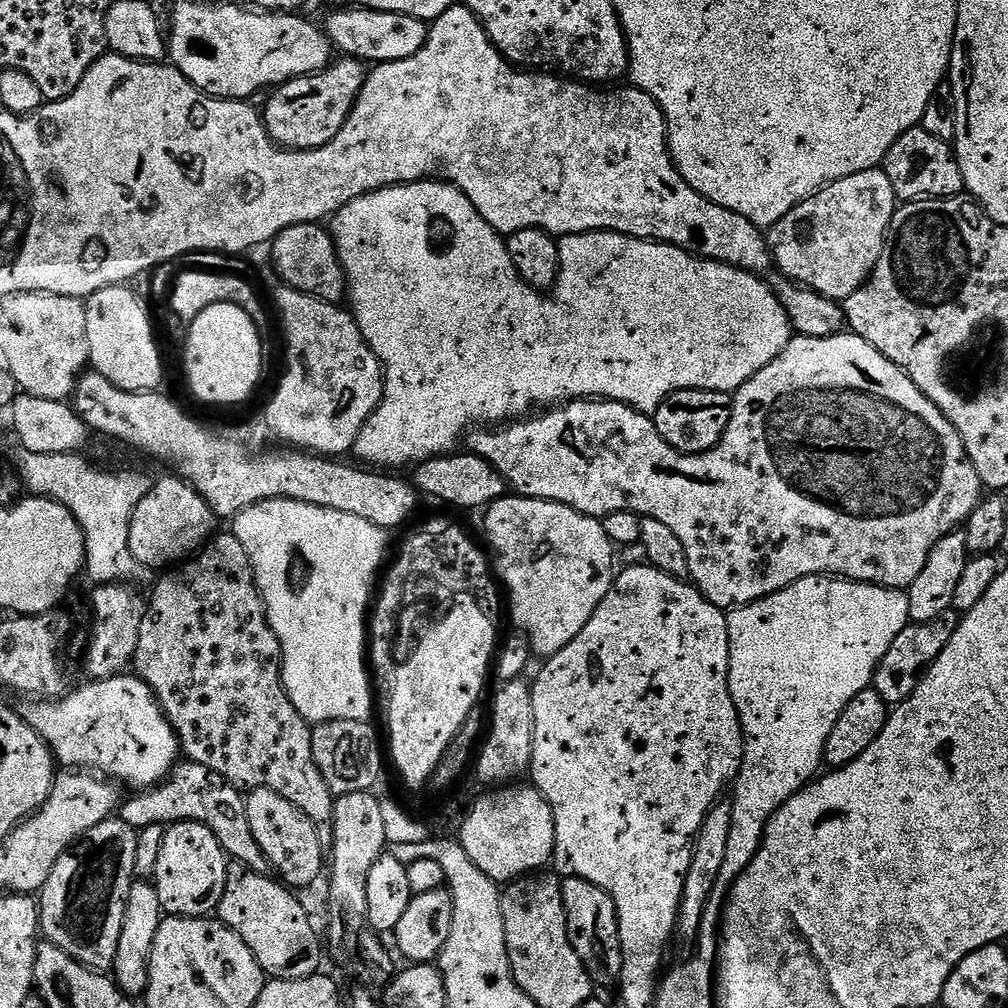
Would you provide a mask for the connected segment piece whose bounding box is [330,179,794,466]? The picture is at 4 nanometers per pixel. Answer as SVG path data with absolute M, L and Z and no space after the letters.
M418 180L415 184L395 184L392 188L367 192L365 196L354 198L354 202L342 206L342 210L331 217L330 231L336 242L344 274L348 277L346 296L349 301L352 299L350 311L362 330L362 338L366 338L370 350L374 350L380 365L384 367L384 397L374 414L370 414L370 418L362 426L354 449L354 456L357 456L355 459L368 466L415 466L431 456L447 456L455 453L461 447L459 444L462 444L466 433L477 426L500 426L505 422L527 417L533 410L563 406L573 400L617 400L619 404L626 404L638 412L655 414L667 396L682 390L693 388L734 394L746 381L754 378L758 370L770 366L770 362L774 362L774 358L778 358L778 354L786 350L794 335L792 321L788 319L773 285L763 284L760 281L763 279L757 273L743 272L731 264L693 256L691 252L683 252L672 244L658 244L654 240L623 236L621 232L583 232L563 237L559 241L559 283L551 289L550 294L545 294L529 286L518 274L508 253L505 237L484 221L482 214L474 210L470 198L466 198L464 192L447 182Z

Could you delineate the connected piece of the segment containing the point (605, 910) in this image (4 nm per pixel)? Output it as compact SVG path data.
M568 874L562 880L562 902L566 906L566 928L570 934L570 944L580 958L586 970L597 985L619 981L622 974L622 942L620 941L620 923L614 898L606 894L594 882Z

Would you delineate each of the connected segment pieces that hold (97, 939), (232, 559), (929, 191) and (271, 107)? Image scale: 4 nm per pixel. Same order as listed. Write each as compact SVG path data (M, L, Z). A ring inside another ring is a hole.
M119 818L98 822L58 858L50 878L46 878L46 886L38 893L43 939L57 944L88 968L111 969L118 954L126 902L136 876L136 833L137 829Z
M235 533L219 534L213 535L193 557L165 571L152 596L150 592L147 597L148 609L142 618L142 630L138 630L135 675L145 680L156 695L180 739L181 753L191 763L222 774L241 790L271 788L312 820L322 850L331 853L337 797L314 760L312 728L284 689L280 639L268 624L268 612L246 548Z
M922 126L911 128L902 134L902 138L898 138L898 142L894 142L894 146L890 146L890 154L886 154L882 167L900 202L958 196L965 191L962 170L956 161L953 145L934 138L934 134Z
M340 58L328 65L322 72L309 76L295 76L279 85L271 93L268 105L262 108L264 129L274 143L293 152L305 152L321 148L338 138L338 130L346 126L346 118L356 105L356 99L364 89L366 68L355 58Z

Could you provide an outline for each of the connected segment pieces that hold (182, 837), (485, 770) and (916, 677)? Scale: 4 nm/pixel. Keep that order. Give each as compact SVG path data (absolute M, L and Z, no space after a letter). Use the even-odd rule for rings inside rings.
M181 820L169 827L162 838L154 883L168 916L211 917L219 909L226 890L230 857L205 824Z
M523 679L507 681L492 704L492 729L489 732L487 729L474 764L474 772L476 768L477 774L488 786L504 786L509 782L519 781L516 779L531 769L534 750L534 702L531 687L524 683Z
M949 610L941 614L938 620L932 620L929 624L909 623L907 628L890 642L890 650L882 658L882 662L876 667L874 687L878 694L890 706L902 703L920 685L920 679L928 668L946 650L950 638L954 638L956 627L960 625L961 617L955 611Z

